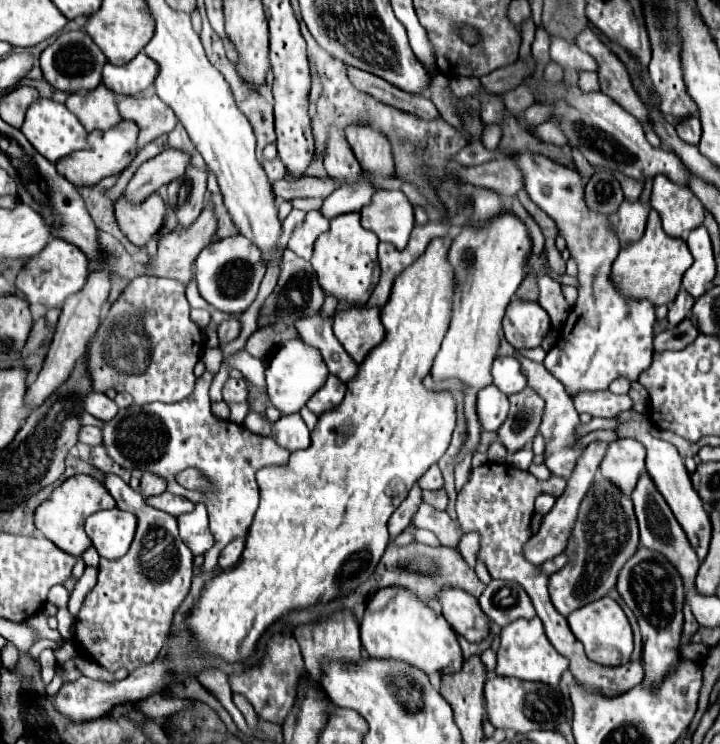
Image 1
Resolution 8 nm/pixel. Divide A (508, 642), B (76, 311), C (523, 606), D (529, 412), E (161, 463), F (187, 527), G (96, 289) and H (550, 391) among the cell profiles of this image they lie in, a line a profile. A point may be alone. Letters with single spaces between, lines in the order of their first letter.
A
B G
C
D
E
F
H

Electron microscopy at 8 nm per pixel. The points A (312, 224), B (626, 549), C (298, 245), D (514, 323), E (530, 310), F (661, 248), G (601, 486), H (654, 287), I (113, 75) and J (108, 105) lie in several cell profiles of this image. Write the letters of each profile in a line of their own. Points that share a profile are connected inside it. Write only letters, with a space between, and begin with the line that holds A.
A C
B G
D E
F H
I
J

